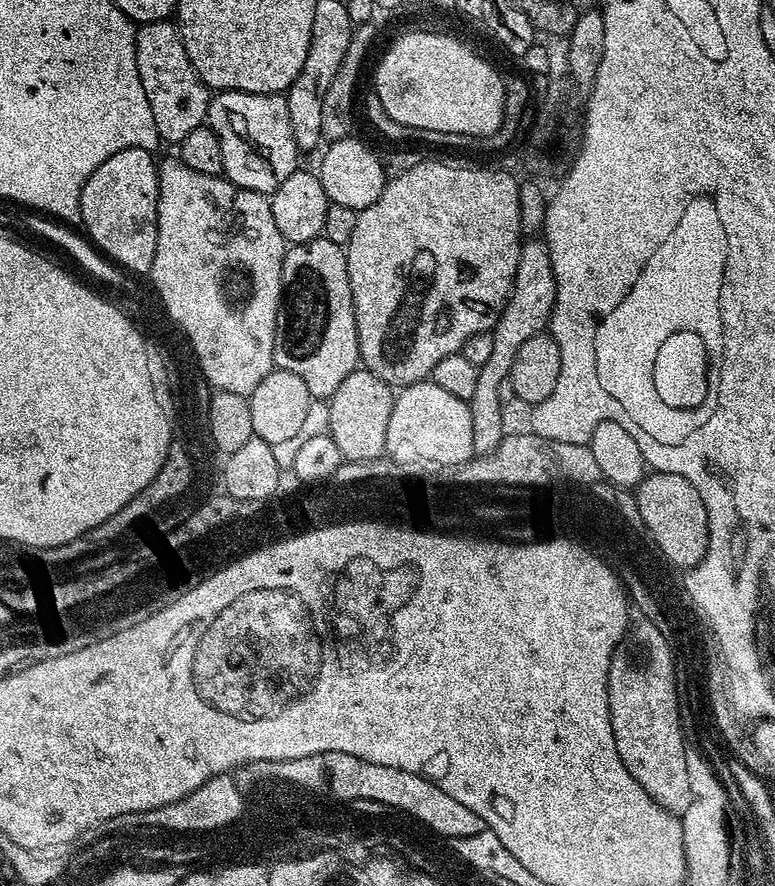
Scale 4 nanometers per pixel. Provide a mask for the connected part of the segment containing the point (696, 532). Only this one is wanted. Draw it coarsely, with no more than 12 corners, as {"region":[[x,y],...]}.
{"region":[[649,471],[634,495],[654,543],[681,570],[708,549],[701,492]]}

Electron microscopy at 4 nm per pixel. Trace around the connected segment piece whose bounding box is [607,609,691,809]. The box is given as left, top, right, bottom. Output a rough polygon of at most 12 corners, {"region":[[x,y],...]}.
{"region":[[634,626],[610,674],[612,735],[629,777],[690,806],[669,652]]}

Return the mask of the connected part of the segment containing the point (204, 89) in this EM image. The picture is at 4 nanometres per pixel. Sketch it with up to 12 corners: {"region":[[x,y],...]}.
{"region":[[171,19],[136,30],[161,141],[208,118],[210,89]]}

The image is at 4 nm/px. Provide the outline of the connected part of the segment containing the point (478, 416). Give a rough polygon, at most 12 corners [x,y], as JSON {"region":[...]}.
{"region":[[525,239],[512,292],[478,368],[472,451],[505,439],[505,387],[526,338],[549,327],[556,279],[548,244]]}

